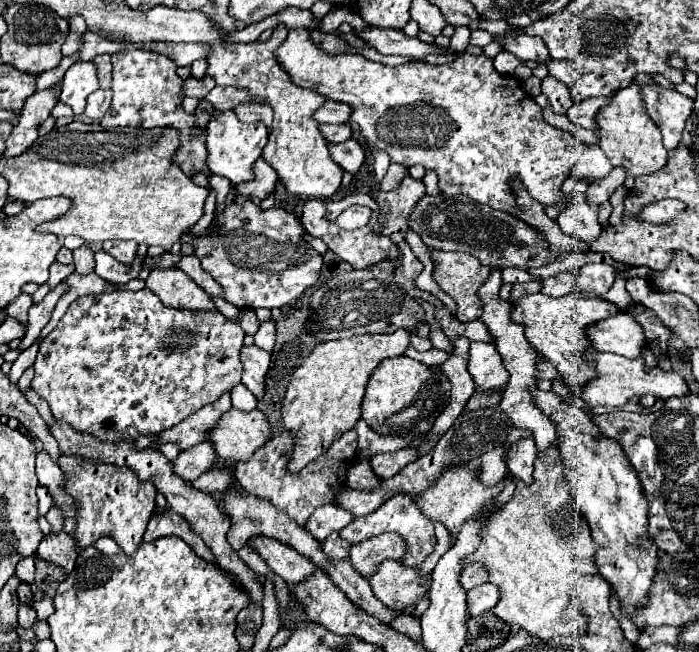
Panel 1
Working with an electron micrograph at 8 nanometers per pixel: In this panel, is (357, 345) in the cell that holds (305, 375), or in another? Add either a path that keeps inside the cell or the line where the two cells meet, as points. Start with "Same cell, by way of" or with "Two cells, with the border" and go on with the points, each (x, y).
Same cell, by way of (333, 367)

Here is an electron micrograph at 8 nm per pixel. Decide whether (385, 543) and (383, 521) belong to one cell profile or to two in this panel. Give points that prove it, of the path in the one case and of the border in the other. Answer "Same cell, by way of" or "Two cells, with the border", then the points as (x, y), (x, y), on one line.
Two cells, with the border (351, 545), (365, 542), (380, 534), (397, 532), (402, 535), (405, 543), (408, 544), (409, 552), (404, 555), (402, 561)

